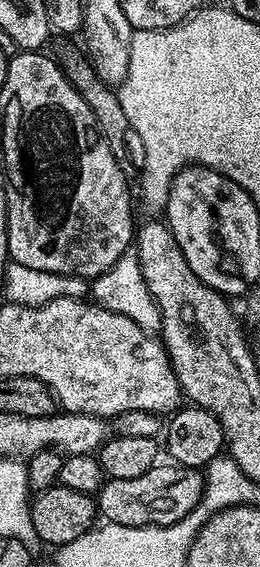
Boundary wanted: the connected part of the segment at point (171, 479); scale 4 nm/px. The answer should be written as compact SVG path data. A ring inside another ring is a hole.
M175 462L157 463L156 467L146 470L146 474L133 480L105 479L98 493L98 512L109 524L122 526L138 526L144 528L148 524L154 526L170 526L186 514L193 512L204 493L203 471L195 468L181 468Z

